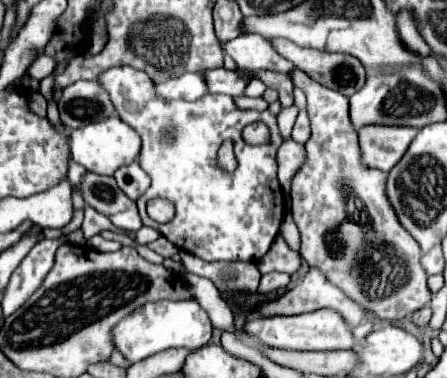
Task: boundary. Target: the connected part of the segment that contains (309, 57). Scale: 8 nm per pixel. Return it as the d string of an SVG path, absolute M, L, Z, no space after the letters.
M274 38L274 40L268 40L274 50L278 50L278 54L282 54L286 60L290 60L296 68L304 70L310 78L314 78L318 84L326 86L326 88L332 88L332 90L338 90L340 94L344 96L352 96L354 92L358 92L364 84L364 78L366 78L366 72L364 72L364 66L360 64L358 58L354 56L348 56L348 54L342 54L342 52L326 52L326 50L316 50L316 48L302 48L286 38Z

